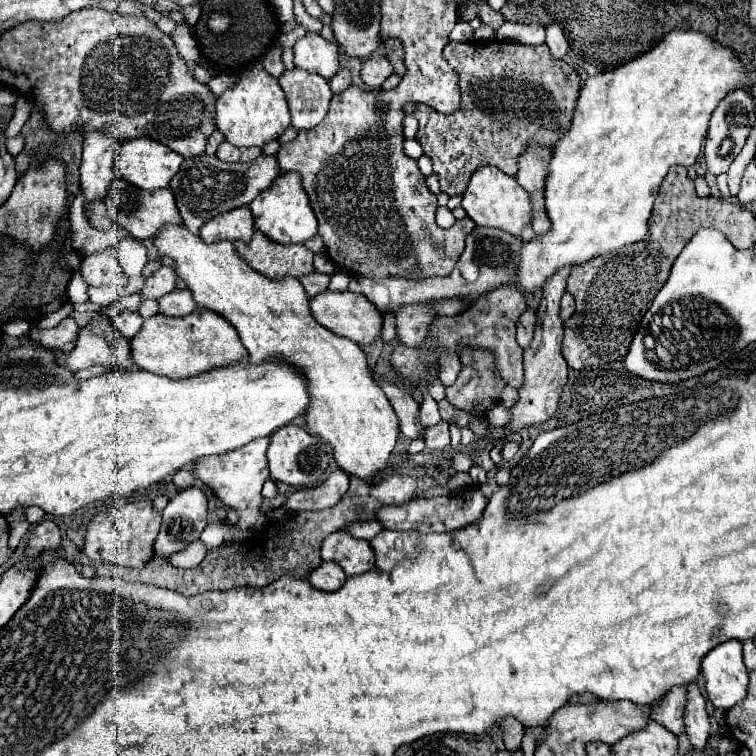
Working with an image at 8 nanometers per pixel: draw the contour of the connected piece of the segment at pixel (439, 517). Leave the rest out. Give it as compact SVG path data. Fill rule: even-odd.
M470 487L460 495L446 495L446 497L428 497L428 499L414 499L406 505L382 505L376 511L376 517L384 529L392 531L418 531L418 533L454 533L468 525L474 525L482 519L486 507L486 499L478 487Z

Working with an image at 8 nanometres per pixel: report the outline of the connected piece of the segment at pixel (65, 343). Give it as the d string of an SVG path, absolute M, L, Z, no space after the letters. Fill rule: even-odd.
M66 317L58 327L48 329L48 331L40 331L38 327L32 327L30 329L30 339L40 341L44 347L70 353L74 349L74 345L76 345L78 333L80 333L78 323L72 317Z

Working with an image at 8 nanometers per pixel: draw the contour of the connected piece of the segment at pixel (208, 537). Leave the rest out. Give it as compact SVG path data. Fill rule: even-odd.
M258 437L258 439L250 441L244 449L234 449L232 453L224 453L224 455L216 455L216 457L198 457L194 461L194 471L196 471L198 479L202 483L206 483L226 507L230 507L238 515L242 515L238 523L230 525L230 527L221 523L208 524L200 537L208 549L218 547L222 543L246 541L254 533L268 527L268 519L264 513L261 513L262 495L260 495L262 485L266 483L266 479L270 479L268 459L266 459L268 445L270 445L270 437Z

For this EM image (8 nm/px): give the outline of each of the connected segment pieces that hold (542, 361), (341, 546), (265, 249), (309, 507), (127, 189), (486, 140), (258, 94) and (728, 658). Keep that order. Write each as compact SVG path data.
M562 267L558 269L558 273L552 275L552 279L548 277L544 283L544 295L542 295L542 303L540 309L536 311L536 331L534 331L534 339L530 343L528 349L524 349L524 387L520 389L520 399L516 403L516 407L512 407L512 421L504 427L504 441L508 441L510 431L518 431L522 427L530 427L530 425L538 425L548 421L554 413L556 413L556 405L560 401L560 393L562 387L566 385L566 361L560 353L562 347L562 337L564 337L564 323L560 319L560 299L566 293L566 279L570 275L570 267Z
M338 533L322 545L322 561L336 561L346 575L360 575L374 569L374 551L366 541Z
M254 231L254 237L250 243L234 241L236 253L258 273L262 273L268 279L282 279L284 275L292 277L304 277L312 273L312 257L314 253L298 245L282 245L268 239L264 233Z
M334 471L318 487L294 491L288 497L288 501L284 503L284 509L290 509L290 511L318 511L318 509L332 507L348 491L348 481L350 479L344 471Z
M116 177L110 185L104 205L106 205L110 219L116 225L126 227L140 241L154 239L156 233L166 225L182 225L182 217L178 213L178 207L176 207L176 201L174 201L174 195L170 189L162 189L162 193L148 193L148 191L142 191L142 189L130 185L128 181Z
M470 41L470 43L448 43L442 51L442 57L456 69L462 89L462 107L452 115L440 115L432 107L418 103L416 119L418 133L424 155L432 159L434 175L438 175L440 189L448 195L462 195L472 173L484 165L502 169L506 175L516 175L518 159L528 147L554 147L556 141L564 137L570 129L578 91L580 77L578 73L560 59L550 55L546 45L520 45L510 41Z
M259 62L249 66L242 73L238 85L216 99L216 125L234 147L262 147L268 141L278 139L290 127L288 105L278 79L268 75Z
M732 639L714 647L702 661L708 699L718 709L730 709L744 701L748 669L742 659L742 643Z

